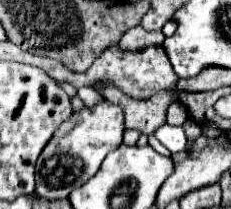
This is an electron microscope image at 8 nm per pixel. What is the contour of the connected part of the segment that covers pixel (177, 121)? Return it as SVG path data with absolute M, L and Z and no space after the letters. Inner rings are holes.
M173 102L167 112L167 124L183 125L187 119L185 108L179 102Z

